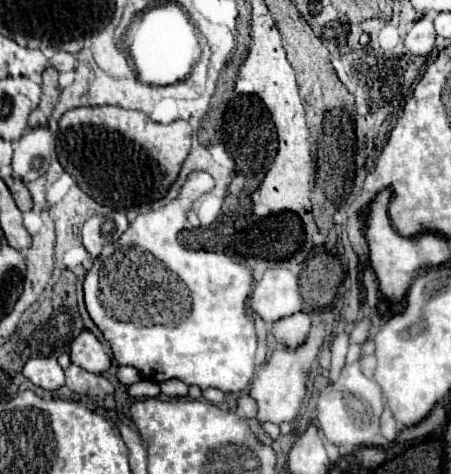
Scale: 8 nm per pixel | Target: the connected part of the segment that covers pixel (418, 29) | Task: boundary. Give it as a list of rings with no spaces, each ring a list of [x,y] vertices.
[[[430,16],[420,18],[410,26],[410,32],[406,36],[406,48],[415,56],[428,56],[434,48],[434,26]]]

